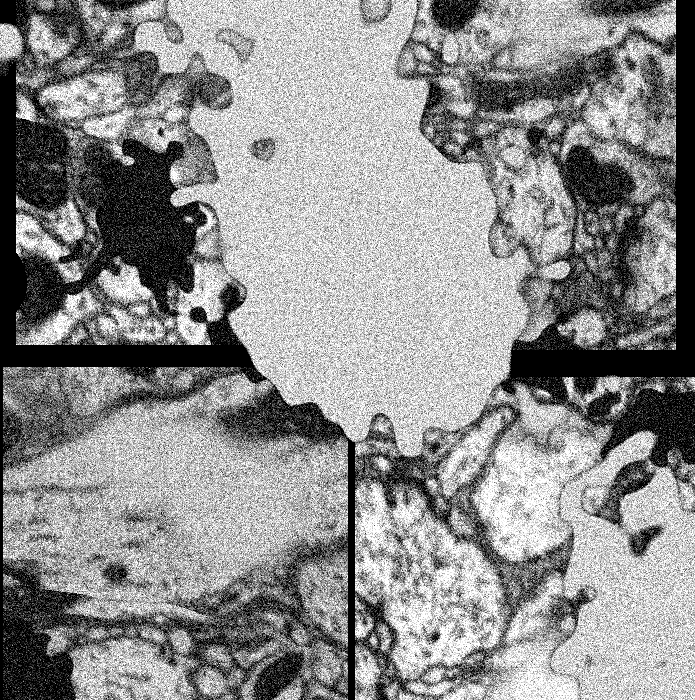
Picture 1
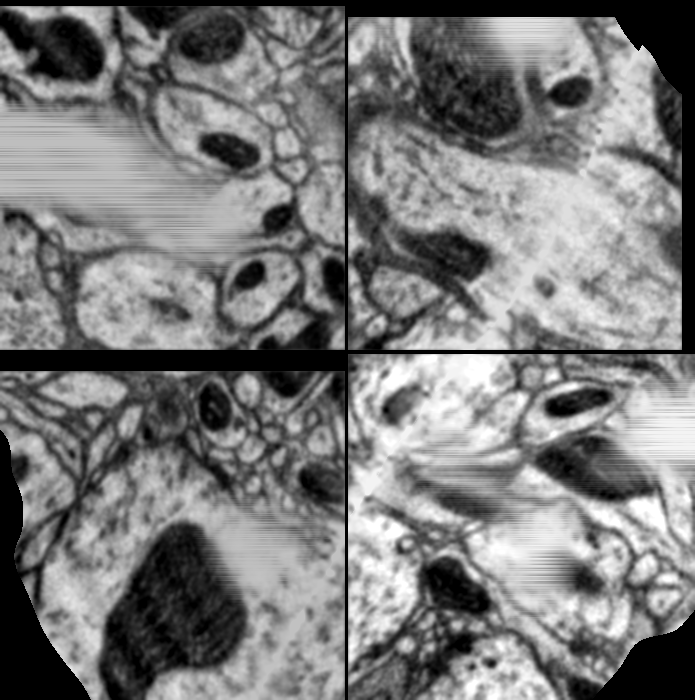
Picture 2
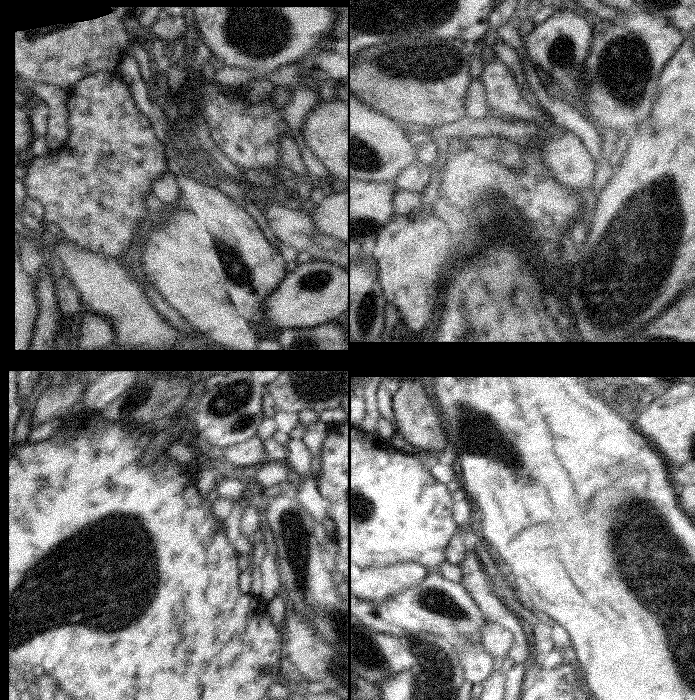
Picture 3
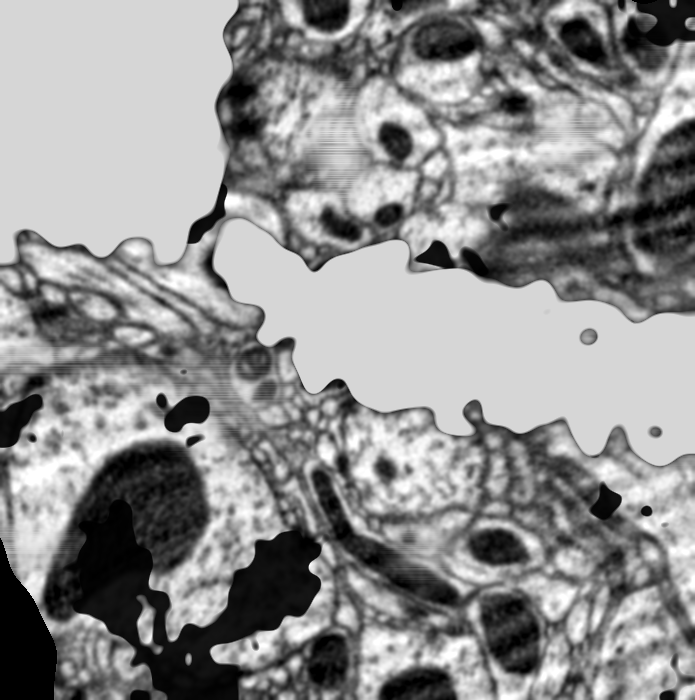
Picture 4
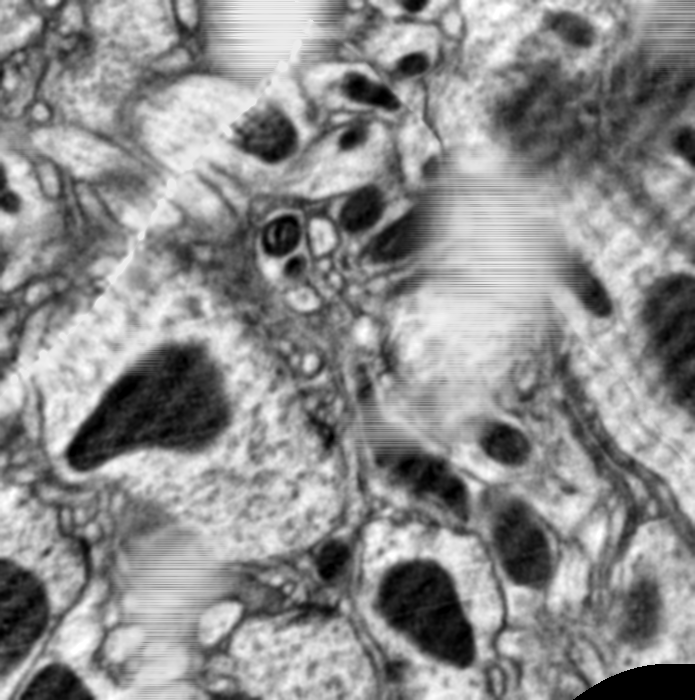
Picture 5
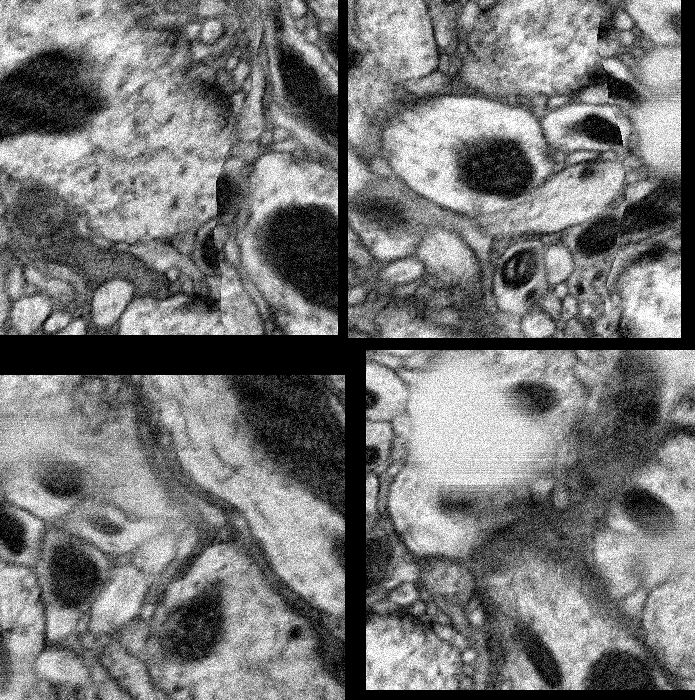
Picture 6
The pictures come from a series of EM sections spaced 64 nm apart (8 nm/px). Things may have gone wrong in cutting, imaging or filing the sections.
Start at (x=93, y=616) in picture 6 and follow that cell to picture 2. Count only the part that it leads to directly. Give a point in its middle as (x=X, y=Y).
(x=674, y=484)

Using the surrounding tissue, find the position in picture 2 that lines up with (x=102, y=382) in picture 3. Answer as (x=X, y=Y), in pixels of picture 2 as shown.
(x=121, y=424)

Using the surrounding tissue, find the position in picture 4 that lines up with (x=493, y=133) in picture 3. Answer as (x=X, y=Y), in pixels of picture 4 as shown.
(x=508, y=109)

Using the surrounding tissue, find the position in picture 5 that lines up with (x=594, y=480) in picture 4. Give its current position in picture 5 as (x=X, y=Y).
(x=592, y=407)

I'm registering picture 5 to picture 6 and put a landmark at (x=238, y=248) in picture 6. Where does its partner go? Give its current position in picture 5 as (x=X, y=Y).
(x=352, y=605)

